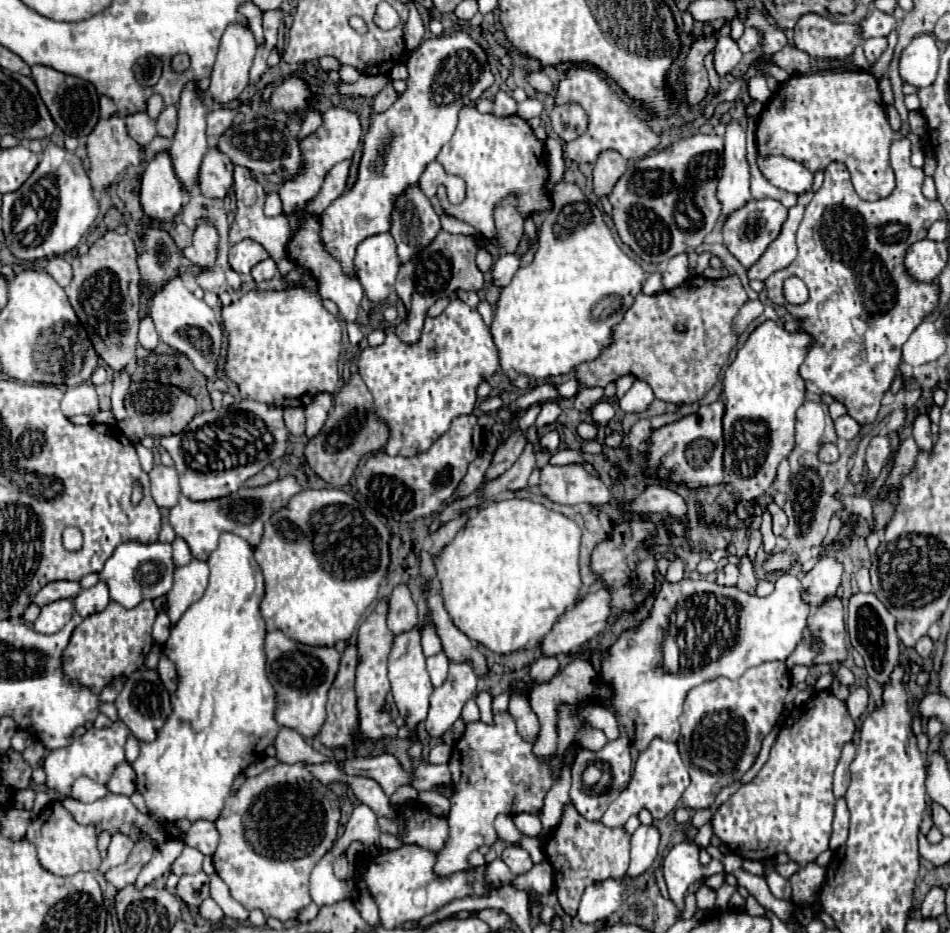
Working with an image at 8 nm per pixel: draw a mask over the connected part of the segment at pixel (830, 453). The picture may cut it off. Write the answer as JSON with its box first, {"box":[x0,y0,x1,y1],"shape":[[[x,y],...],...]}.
{"box":[818,444,838,462],"shape":[[[822,444],[822,448],[818,450],[818,458],[822,462],[836,462],[838,460],[838,448],[836,448],[836,444]]]}

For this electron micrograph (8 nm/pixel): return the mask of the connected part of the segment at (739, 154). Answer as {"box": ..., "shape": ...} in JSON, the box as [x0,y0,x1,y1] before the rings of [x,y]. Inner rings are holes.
{"box":[718,122,750,224],"shape":[[[738,122],[726,126],[724,136],[724,172],[718,184],[722,206],[720,224],[750,200],[750,168],[746,162],[746,134]]]}

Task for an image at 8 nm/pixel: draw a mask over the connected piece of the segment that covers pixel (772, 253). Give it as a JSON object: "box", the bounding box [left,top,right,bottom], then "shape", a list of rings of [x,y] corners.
{"box":[748,194,812,280],"shape":[[[812,194],[798,196],[798,204],[788,210],[788,218],[782,224],[782,232],[778,234],[778,238],[772,240],[764,256],[760,256],[760,260],[752,268],[748,268],[750,280],[766,280],[770,274],[784,270],[788,268],[788,264],[792,264],[792,260],[796,258],[796,230],[802,220],[804,208],[810,200]]]}

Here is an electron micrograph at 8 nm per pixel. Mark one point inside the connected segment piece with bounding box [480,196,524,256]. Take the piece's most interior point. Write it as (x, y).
(509, 224)

